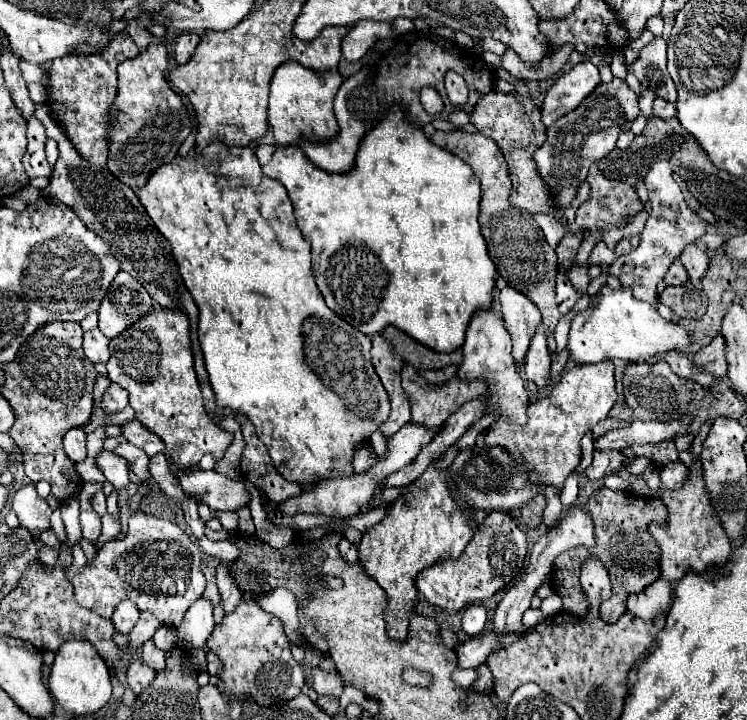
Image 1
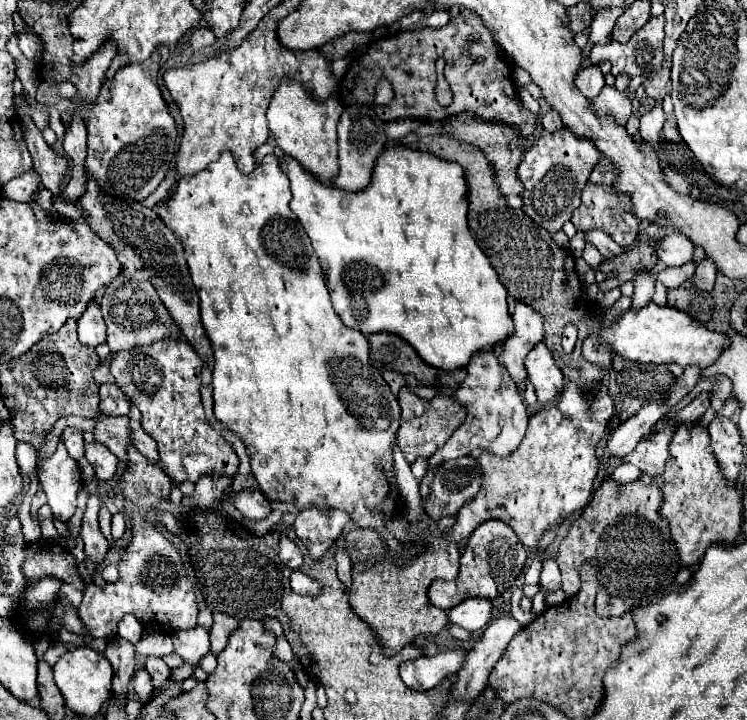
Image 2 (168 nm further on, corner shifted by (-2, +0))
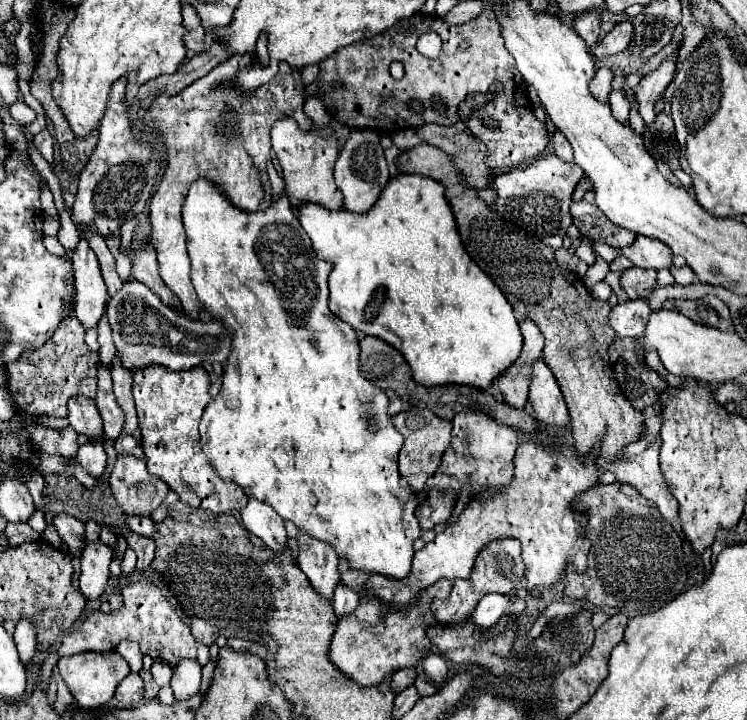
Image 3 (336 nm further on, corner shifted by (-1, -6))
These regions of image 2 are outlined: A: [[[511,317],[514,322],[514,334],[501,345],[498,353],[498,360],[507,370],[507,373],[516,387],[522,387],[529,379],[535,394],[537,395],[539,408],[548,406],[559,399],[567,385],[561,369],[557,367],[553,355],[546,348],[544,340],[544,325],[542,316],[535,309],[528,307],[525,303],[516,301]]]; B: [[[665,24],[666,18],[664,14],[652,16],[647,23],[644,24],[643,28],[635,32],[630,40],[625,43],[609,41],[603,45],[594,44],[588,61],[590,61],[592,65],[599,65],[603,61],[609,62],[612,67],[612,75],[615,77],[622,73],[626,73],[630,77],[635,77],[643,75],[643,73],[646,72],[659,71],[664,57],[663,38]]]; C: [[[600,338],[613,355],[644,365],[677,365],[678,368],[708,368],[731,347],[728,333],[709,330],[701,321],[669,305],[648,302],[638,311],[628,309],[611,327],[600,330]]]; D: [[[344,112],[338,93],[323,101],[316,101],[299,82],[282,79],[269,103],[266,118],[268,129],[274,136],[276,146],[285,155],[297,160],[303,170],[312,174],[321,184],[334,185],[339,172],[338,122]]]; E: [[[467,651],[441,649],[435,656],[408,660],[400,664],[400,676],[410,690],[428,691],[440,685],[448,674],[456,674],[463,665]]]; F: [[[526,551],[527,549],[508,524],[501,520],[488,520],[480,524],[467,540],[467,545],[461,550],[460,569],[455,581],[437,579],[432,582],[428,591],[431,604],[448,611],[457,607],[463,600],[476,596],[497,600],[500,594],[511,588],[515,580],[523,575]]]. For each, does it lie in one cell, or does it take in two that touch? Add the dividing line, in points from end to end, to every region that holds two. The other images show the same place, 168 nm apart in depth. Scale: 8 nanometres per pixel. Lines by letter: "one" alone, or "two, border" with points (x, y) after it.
A: two, border (542, 341), (537, 343), (525, 356), (524, 368), (528, 378)
B: one
C: one
D: one
E: one
F: one

